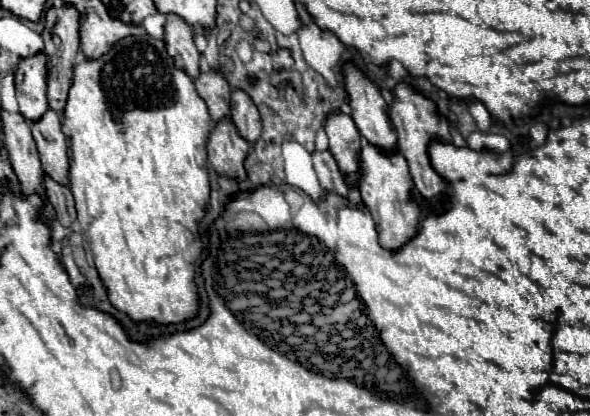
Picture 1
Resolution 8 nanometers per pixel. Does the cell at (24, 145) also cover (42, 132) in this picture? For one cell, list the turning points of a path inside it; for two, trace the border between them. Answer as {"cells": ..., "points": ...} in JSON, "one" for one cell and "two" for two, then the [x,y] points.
{"cells":"two","points":[[30,122],[32,136],[35,140],[37,149],[39,150],[40,160],[42,163],[42,168],[44,169],[44,173]]}

